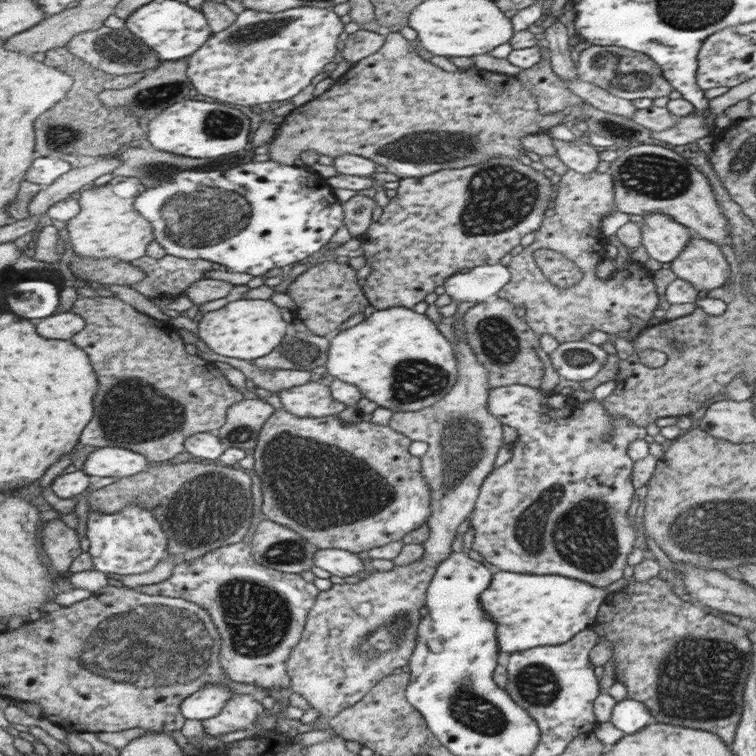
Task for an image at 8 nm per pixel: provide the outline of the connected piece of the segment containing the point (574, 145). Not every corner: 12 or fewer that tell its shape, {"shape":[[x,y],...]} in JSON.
{"shape":[[553,138],[557,158],[579,174],[594,171],[593,145]]}

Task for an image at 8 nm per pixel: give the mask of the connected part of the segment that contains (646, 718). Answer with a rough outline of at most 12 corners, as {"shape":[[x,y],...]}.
{"shape":[[641,702],[615,703],[608,721],[625,735],[653,722]]}

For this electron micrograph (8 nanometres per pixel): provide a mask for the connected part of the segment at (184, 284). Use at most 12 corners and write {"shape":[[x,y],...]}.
{"shape":[[145,255],[132,264],[147,275],[131,287],[148,298],[185,294],[207,272],[209,260]]}

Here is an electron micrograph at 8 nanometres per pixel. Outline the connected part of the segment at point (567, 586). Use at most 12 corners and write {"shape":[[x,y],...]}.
{"shape":[[496,570],[483,592],[503,652],[567,642],[603,587]]}

